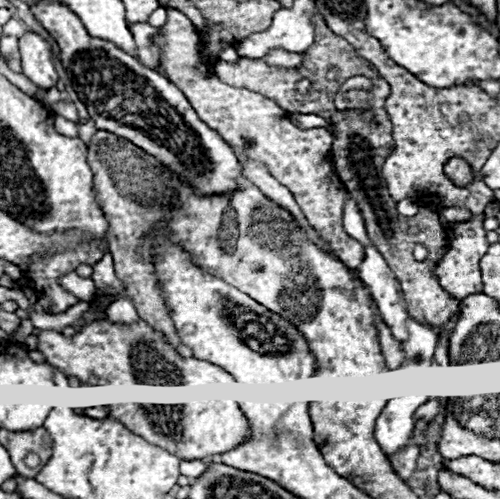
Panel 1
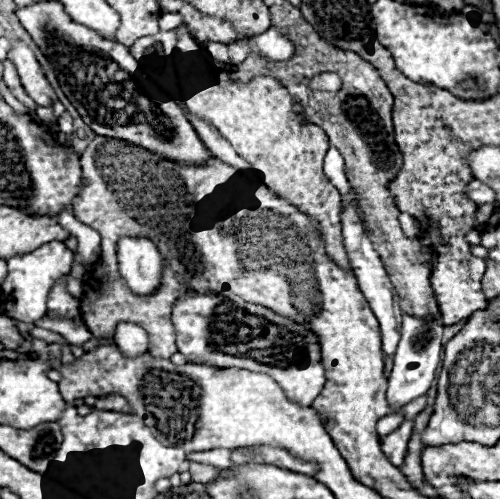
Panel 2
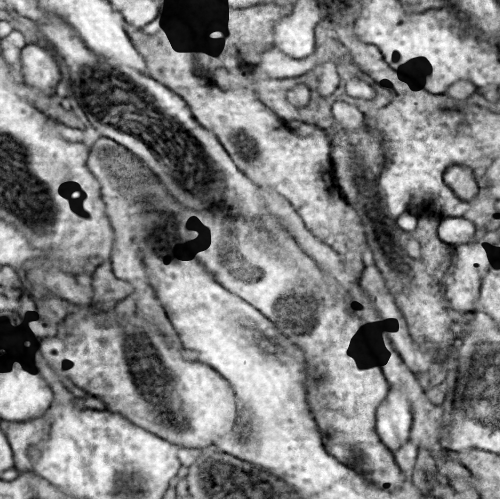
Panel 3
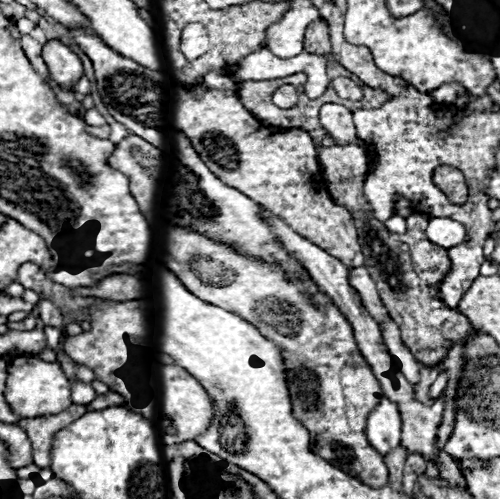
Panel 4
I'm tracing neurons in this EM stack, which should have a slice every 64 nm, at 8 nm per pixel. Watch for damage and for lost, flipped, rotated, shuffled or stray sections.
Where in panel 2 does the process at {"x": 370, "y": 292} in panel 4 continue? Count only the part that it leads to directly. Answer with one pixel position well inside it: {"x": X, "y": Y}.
{"x": 268, "y": 129}

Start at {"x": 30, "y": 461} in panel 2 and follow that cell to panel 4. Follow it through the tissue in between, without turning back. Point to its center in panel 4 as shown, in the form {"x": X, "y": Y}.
{"x": 41, "y": 431}

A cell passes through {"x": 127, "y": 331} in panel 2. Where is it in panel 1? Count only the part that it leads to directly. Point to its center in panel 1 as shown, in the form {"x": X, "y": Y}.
{"x": 122, "y": 312}

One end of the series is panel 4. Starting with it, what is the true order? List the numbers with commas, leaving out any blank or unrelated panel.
4, 3, 1, 2

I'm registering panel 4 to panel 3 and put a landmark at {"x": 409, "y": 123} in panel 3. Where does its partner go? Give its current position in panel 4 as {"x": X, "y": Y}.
{"x": 397, "y": 124}

